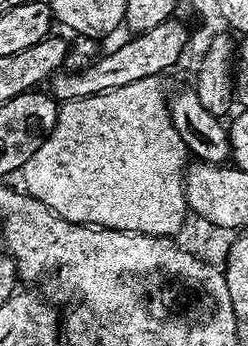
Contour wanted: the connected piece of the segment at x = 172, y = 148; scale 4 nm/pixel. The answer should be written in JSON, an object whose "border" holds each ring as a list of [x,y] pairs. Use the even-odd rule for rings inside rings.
{"border":[[[150,77],[137,79],[137,83],[129,83],[129,87],[117,87],[105,95],[107,105],[96,109],[60,108],[55,130],[22,167],[25,192],[78,225],[174,238],[189,212],[183,190],[189,154],[171,122],[169,97],[163,94],[161,82],[159,77]]]}

